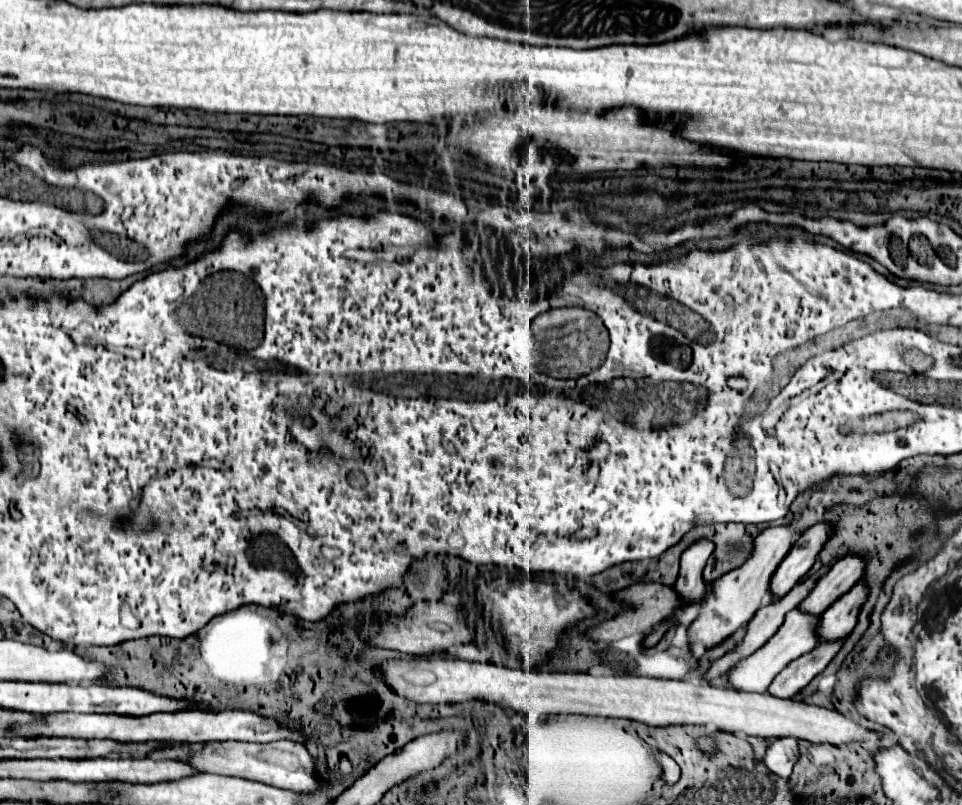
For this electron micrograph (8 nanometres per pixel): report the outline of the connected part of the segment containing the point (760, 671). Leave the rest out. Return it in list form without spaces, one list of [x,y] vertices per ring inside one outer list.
[[[798,608],[788,612],[780,630],[762,648],[758,648],[752,656],[748,656],[736,664],[734,672],[730,674],[732,686],[736,690],[744,690],[744,692],[766,692],[770,682],[782,672],[782,668],[786,668],[792,660],[796,660],[802,654],[808,654],[810,650],[816,648],[816,644],[818,644],[818,636],[816,636],[818,634],[818,622],[820,622],[820,616],[802,612]]]

